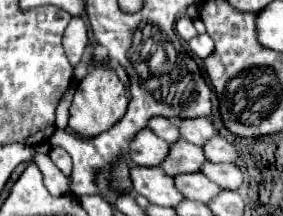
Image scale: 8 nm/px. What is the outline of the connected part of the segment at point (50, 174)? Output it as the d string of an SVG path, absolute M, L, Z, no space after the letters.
M36 153L36 157L34 157L34 163L38 165L38 169L42 171L42 175L44 175L44 185L46 185L46 189L52 193L52 195L64 195L64 193L68 193L70 191L70 181L68 181L68 177L64 177L60 171L58 171L58 167L52 163L52 159L50 159L50 155L48 153Z

